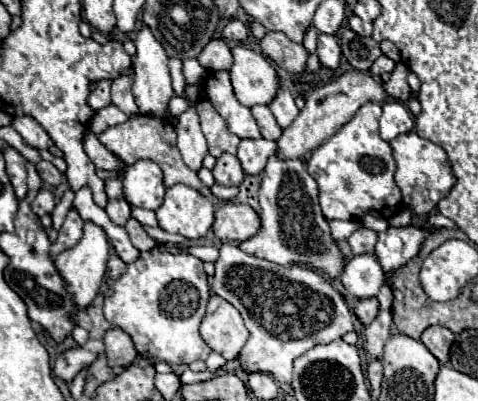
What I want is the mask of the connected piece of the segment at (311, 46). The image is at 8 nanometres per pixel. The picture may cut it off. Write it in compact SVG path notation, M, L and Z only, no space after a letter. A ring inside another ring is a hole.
M311 26L311 30L307 30L307 34L305 34L303 46L309 54L317 54L317 36L319 36L319 32L315 30L315 26Z

